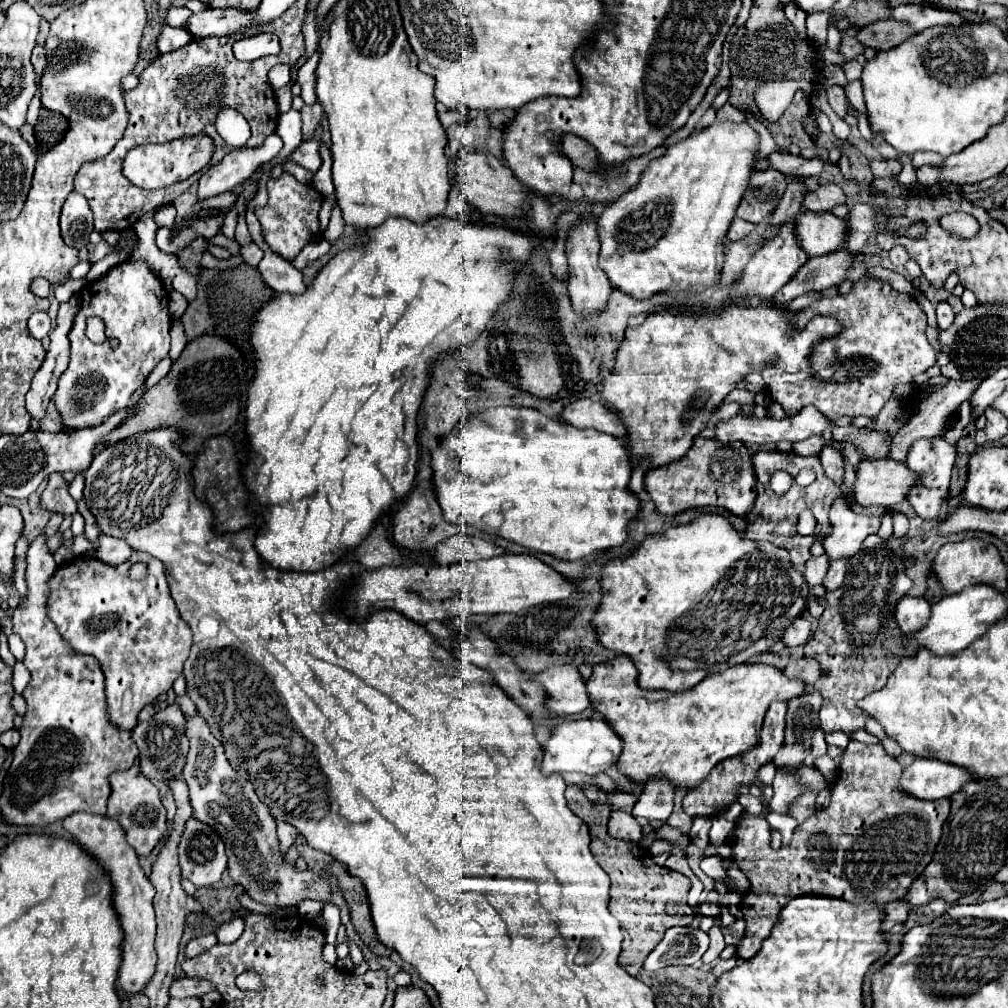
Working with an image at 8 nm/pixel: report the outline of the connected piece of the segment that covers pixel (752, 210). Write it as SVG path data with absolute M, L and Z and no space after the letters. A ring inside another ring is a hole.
M777 169L757 171L751 177L751 185L737 209L737 217L759 223L763 217L767 217L783 197L787 187L787 179Z

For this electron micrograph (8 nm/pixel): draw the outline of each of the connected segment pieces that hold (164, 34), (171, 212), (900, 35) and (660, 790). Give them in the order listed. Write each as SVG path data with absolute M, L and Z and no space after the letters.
M165 27L157 39L157 47L159 53L169 53L191 41L195 41L195 37L185 27Z
M163 205L159 211L155 211L155 223L157 223L157 227L173 225L175 223L175 207L173 205Z
M885 19L885 21L875 21L865 25L857 37L865 47L871 47L875 51L885 51L915 35L917 31L913 27L907 27L907 23Z
M651 779L643 787L637 805L633 807L633 815L647 819L667 819L673 811L673 793L675 787L667 779Z

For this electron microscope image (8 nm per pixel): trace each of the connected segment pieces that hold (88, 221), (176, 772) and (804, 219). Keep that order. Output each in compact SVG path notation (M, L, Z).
M71 193L63 205L61 211L61 235L63 241L75 249L81 249L87 245L89 235L93 231L93 219L91 219L91 207L87 199L79 193Z
M177 701L171 703L169 707L161 709L161 711L157 711L149 721L135 725L133 737L135 737L135 743L139 747L141 771L145 777L149 777L153 781L157 779L157 781L167 783L169 779L175 779L181 775L185 761L187 761L187 751L189 751L185 725L187 725L187 719L185 719Z
M799 213L797 235L803 249L815 257L837 249L843 249L843 239L847 239L847 219L835 217L833 213Z

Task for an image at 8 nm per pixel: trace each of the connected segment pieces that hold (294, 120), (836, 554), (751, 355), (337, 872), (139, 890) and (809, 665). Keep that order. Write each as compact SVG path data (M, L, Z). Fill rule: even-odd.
M289 109L287 113L283 113L283 115L279 117L279 123L277 123L277 131L275 131L275 133L283 139L285 147L281 149L281 153L279 153L273 161L261 165L261 171L257 169L257 171L251 175L251 177L255 177L255 181L261 177L263 169L271 167L273 163L275 163L275 165L277 165L277 163L283 163L283 161L295 151L295 147L301 143L301 115L299 115L299 111Z
M847 495L835 499L829 511L829 521L833 531L823 539L823 547L831 561L851 557L861 551L865 537L877 533L881 525L881 517L859 513L855 507L847 507Z
M733 301L713 313L667 311L667 307L663 307L661 311L647 315L639 327L625 331L625 339L617 351L615 373L605 377L599 395L603 403L623 415L629 431L629 451L635 461L649 455L651 467L659 467L685 455L693 439L707 427L713 411L749 373L763 371L765 367L777 367L785 373L809 373L813 347L823 339L839 335L843 325L837 323L835 317L817 315L803 329L793 329L793 315L795 313L785 307L775 307L771 301L763 301L759 307L747 307Z
M333 865L331 873L339 879L339 887L345 891L345 899L349 903L351 909L351 921L359 933L359 937L363 939L363 943L381 957L391 957L391 949L381 945L377 935L375 935L375 925L371 919L371 907L369 907L369 899L367 899L367 891L363 887L363 881L359 877L353 877L345 871L343 865Z
M71 813L63 819L63 827L77 839L99 863L107 869L113 885L115 885L115 899L113 905L121 915L121 925L125 931L125 945L123 945L123 963L119 969L119 983L129 993L141 993L143 985L151 979L157 963L157 955L153 949L155 943L155 911L153 911L153 897L155 887L147 879L145 871L139 865L139 855L127 843L125 831L119 827L117 821L105 815L89 815L89 813Z
M805 655L795 659L795 661L789 661L789 665L785 667L785 673L789 677L797 677L801 681L805 681L807 685L813 685L819 677L821 677L821 667L815 659L807 659Z

